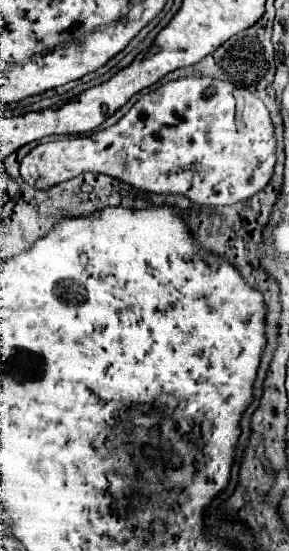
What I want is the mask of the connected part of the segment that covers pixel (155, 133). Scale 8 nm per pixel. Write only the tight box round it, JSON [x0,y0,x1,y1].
[21,77,273,207]

